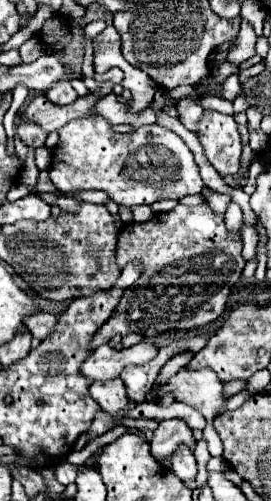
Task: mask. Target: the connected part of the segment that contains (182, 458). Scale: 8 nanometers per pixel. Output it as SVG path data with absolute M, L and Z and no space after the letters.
M180 446L176 452L174 452L174 458L172 458L172 464L170 464L170 470L184 482L188 480L196 480L196 460L194 460L194 454L190 452L188 446Z

